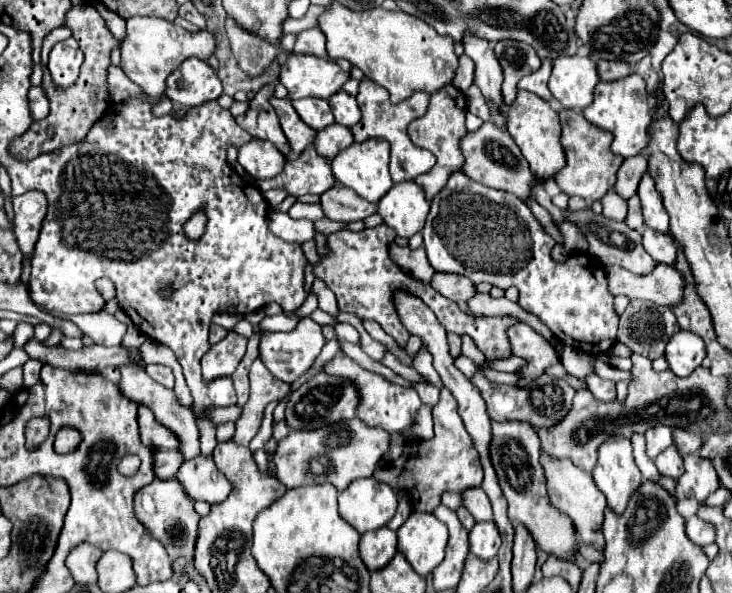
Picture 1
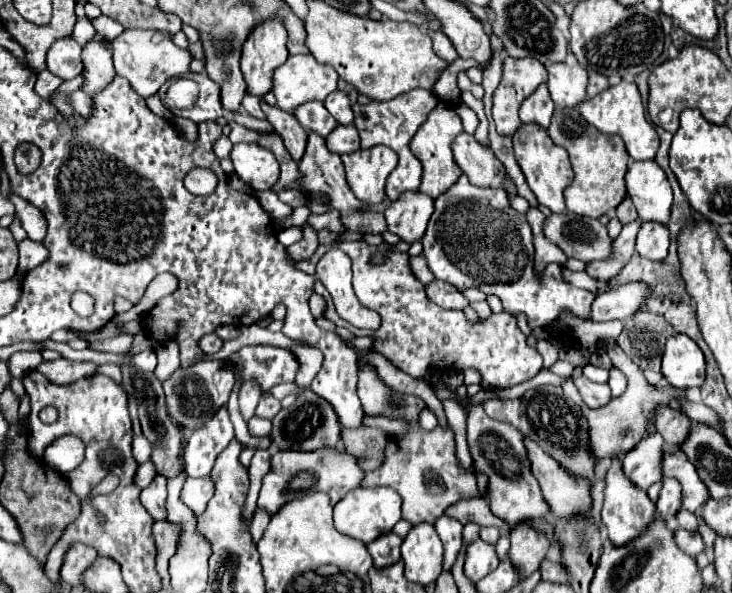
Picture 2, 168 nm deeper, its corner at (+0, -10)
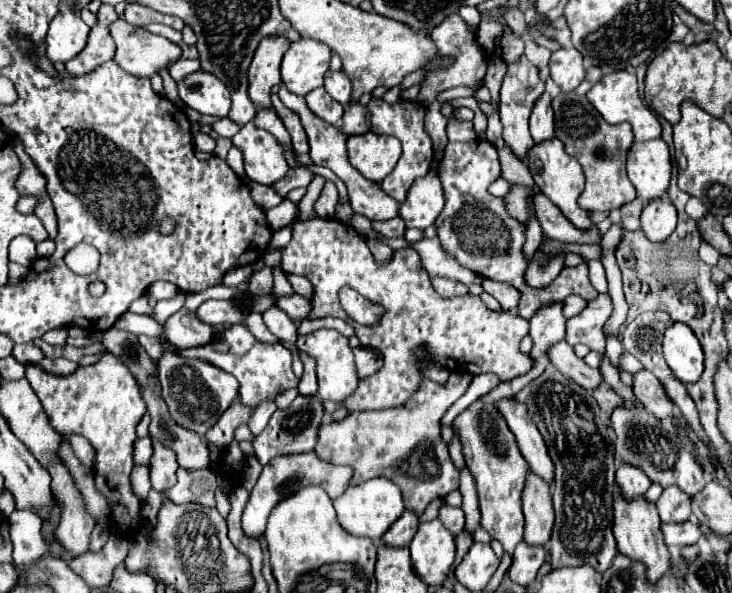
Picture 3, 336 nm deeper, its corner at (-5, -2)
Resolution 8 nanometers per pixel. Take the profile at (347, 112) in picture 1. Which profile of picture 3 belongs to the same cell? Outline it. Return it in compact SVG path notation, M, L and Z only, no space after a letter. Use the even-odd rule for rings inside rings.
M330 70L330 74L326 74L326 82L324 82L326 92L340 102L342 106L350 104L350 92L352 92L352 84L350 80L344 76L344 72L334 72Z

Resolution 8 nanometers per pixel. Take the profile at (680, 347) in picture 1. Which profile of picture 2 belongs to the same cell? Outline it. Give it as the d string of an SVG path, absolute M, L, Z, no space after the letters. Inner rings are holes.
M673 334L663 350L661 374L679 390L701 386L705 380L705 358L701 348L683 334Z

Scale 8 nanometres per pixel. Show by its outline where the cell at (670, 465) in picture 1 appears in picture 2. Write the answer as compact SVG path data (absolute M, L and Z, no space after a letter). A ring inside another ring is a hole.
M663 478L663 490L657 500L657 514L667 520L681 510L681 484L675 478Z

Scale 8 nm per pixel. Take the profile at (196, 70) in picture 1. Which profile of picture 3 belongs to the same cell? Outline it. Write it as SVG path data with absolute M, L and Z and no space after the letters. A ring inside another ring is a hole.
M198 70L190 76L186 76L184 80L180 80L178 94L180 94L180 100L188 108L192 108L200 114L218 116L218 118L228 116L230 92L224 86L224 82L218 80L210 72Z

